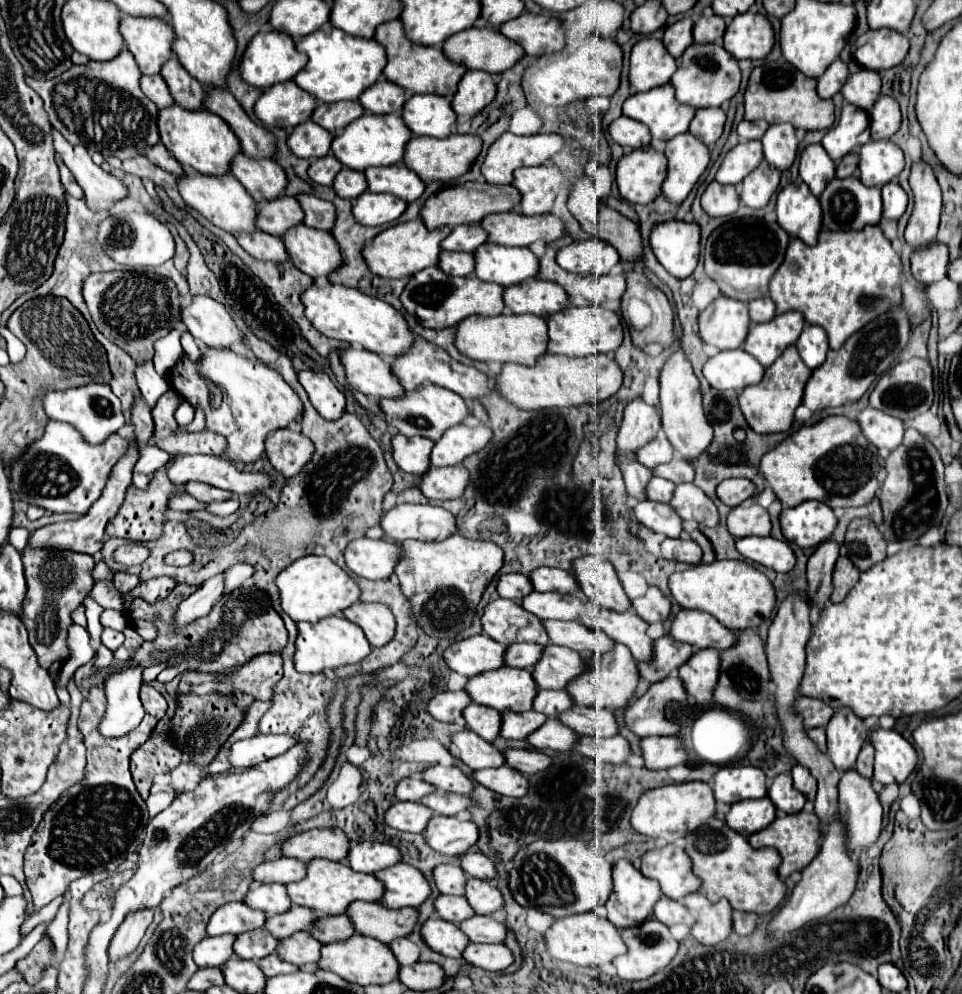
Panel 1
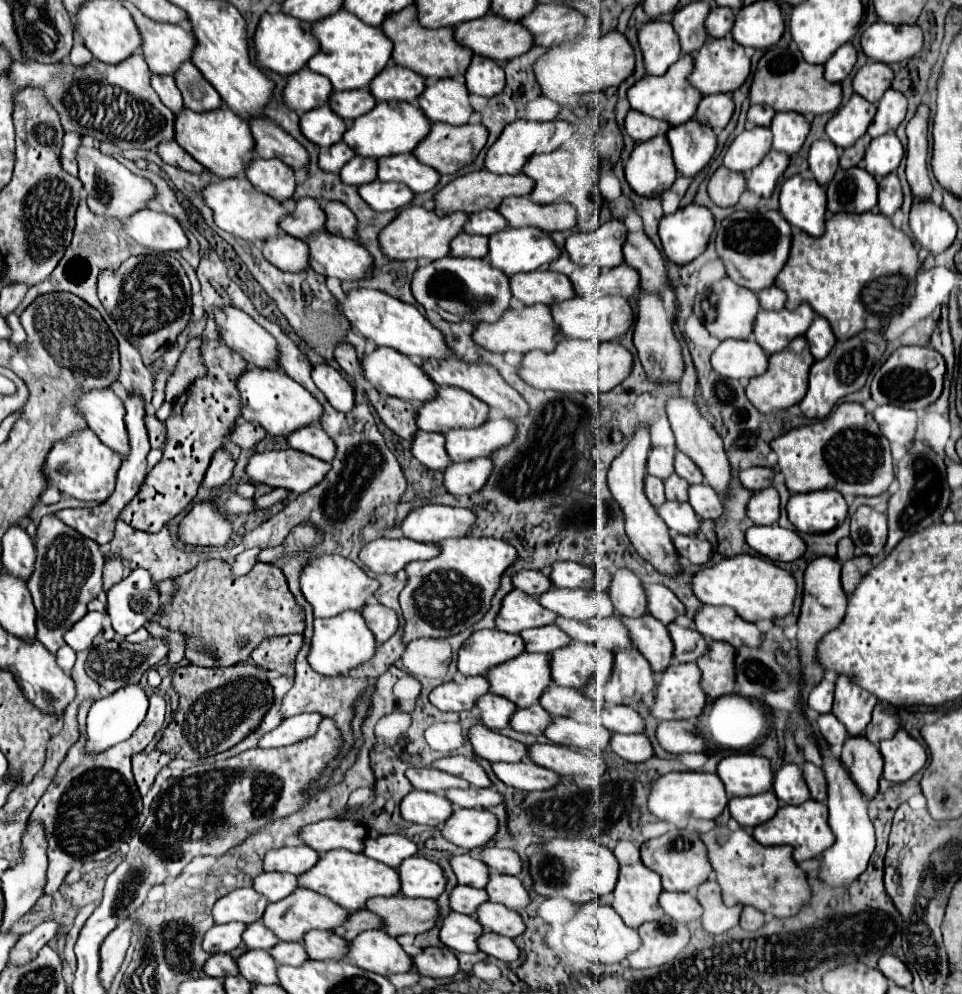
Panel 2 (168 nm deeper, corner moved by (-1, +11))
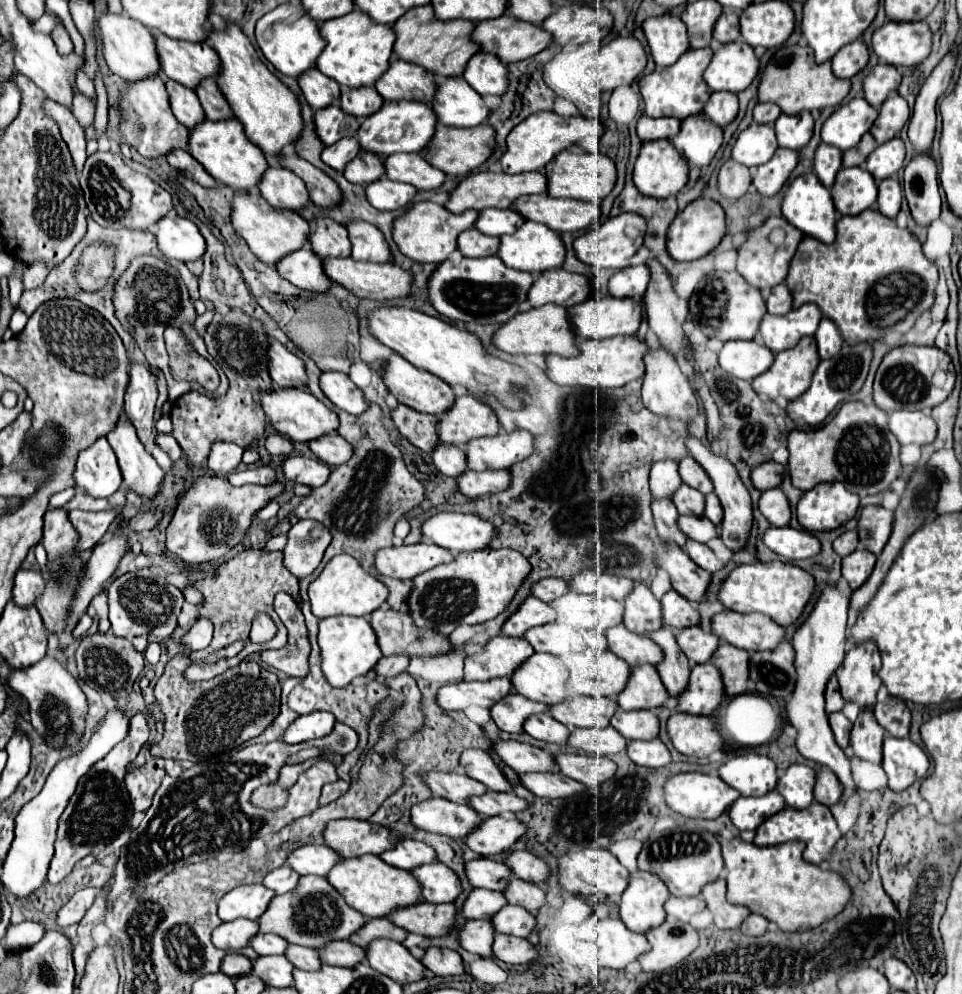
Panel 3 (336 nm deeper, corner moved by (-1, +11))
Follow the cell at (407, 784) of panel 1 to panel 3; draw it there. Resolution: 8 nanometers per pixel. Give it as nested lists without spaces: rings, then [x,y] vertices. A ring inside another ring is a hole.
[[[430,772],[424,774],[426,784],[434,792],[434,796],[446,798],[458,804],[470,804],[472,796],[484,794],[488,788],[474,778],[468,778],[462,772]]]

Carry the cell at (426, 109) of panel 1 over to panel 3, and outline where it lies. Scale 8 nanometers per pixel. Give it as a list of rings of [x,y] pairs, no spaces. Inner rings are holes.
[[[444,78],[432,102],[438,120],[446,126],[472,128],[488,120],[490,108],[464,78]]]

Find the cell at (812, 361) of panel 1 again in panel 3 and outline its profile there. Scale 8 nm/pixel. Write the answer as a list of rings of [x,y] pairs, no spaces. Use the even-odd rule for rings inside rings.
[[[822,318],[816,330],[816,344],[818,344],[818,354],[822,360],[832,358],[840,352],[844,340],[840,338],[840,330],[836,330],[836,324],[830,318]]]

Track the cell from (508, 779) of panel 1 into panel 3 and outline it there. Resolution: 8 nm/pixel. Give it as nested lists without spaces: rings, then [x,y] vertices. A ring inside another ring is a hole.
[[[546,772],[546,774],[522,774],[522,784],[542,798],[568,798],[586,790],[582,782],[576,782],[560,772]]]

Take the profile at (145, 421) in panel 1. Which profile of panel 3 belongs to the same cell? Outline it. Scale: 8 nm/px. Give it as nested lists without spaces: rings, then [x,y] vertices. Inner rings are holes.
[[[158,434],[156,444],[158,444],[158,446],[160,446],[160,448],[162,448],[174,462],[182,458],[182,450],[180,450],[178,442],[174,440],[174,436],[170,436],[170,434]]]

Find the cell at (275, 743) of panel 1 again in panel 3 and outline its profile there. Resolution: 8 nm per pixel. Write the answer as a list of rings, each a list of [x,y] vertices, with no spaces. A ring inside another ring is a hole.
[[[310,712],[308,716],[296,718],[284,732],[282,740],[288,744],[298,744],[304,740],[322,738],[332,732],[334,724],[336,724],[336,718],[330,712]]]

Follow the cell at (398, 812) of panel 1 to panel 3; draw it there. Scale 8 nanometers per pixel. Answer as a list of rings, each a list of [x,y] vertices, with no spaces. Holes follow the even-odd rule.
[[[436,796],[412,806],[412,822],[418,828],[444,834],[454,840],[464,840],[474,830],[474,826],[480,826],[482,820],[484,816],[480,816],[474,808]]]

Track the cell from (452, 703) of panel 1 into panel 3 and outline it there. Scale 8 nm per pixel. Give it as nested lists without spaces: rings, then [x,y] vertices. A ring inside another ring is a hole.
[[[494,678],[488,682],[458,682],[438,690],[438,704],[444,710],[466,710],[468,706],[492,708],[494,702],[512,694],[510,678]]]

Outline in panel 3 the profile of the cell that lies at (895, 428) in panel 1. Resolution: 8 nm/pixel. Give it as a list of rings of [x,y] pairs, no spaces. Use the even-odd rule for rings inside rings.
[[[898,410],[890,414],[890,430],[900,444],[932,444],[936,440],[936,422],[924,412]]]

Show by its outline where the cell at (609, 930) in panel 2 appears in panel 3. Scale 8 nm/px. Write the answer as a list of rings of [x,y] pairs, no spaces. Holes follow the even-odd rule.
[[[608,918],[600,920],[596,926],[598,946],[600,946],[600,966],[624,970],[626,964],[634,962],[640,954],[650,950],[644,934],[630,932],[622,920]]]

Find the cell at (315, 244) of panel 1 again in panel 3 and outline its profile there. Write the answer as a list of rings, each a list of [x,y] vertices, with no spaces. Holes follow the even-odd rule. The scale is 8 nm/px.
[[[330,258],[324,260],[324,270],[332,282],[342,284],[358,298],[372,298],[378,302],[406,298],[410,296],[410,290],[414,286],[414,276],[396,264],[372,264],[372,262],[358,262],[354,258]]]

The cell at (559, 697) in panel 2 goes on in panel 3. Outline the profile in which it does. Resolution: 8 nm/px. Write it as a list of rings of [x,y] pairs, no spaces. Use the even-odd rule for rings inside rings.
[[[570,698],[550,706],[550,714],[568,728],[606,728],[612,714],[618,710],[614,698]]]

